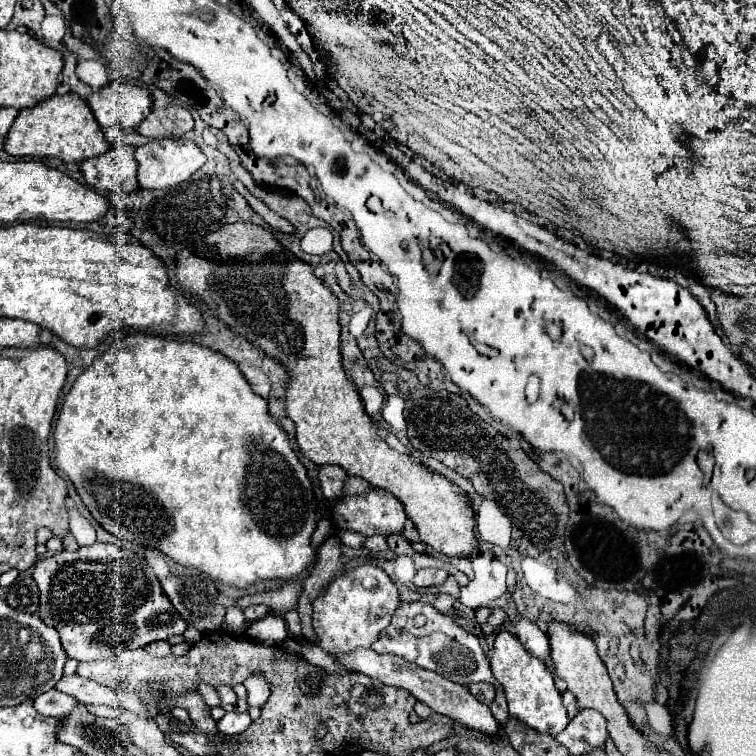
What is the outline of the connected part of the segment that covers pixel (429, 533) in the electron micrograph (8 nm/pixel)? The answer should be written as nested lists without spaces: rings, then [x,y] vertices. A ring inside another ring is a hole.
[[[236,222],[206,234],[202,244],[180,250],[176,278],[182,292],[204,298],[222,322],[286,366],[292,376],[284,400],[286,412],[296,424],[296,440],[308,460],[318,466],[336,464],[350,476],[360,476],[374,488],[394,494],[404,504],[422,542],[436,552],[448,556],[478,552],[468,496],[442,474],[392,450],[376,436],[356,386],[342,370],[338,298],[314,276],[310,264],[302,260],[298,264],[298,258],[270,230],[252,222]]]

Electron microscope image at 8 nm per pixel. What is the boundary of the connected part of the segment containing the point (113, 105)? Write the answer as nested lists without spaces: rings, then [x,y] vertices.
[[[108,82],[100,90],[92,92],[86,102],[104,130],[116,124],[132,130],[152,110],[150,92],[126,82]]]

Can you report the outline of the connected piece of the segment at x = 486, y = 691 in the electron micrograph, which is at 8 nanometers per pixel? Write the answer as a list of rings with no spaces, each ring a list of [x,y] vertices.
[[[474,682],[474,684],[468,684],[468,690],[486,706],[492,704],[494,700],[494,686],[488,684],[488,682]]]

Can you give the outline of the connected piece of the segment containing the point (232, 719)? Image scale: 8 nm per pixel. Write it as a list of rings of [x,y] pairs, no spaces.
[[[226,712],[220,720],[218,720],[218,732],[222,732],[224,736],[236,736],[242,734],[248,726],[250,726],[250,716],[248,712]]]

